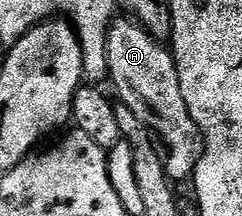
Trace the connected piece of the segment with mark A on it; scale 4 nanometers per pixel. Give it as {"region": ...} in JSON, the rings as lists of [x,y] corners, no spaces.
{"region":[[[126,16],[119,17],[111,22],[108,32],[108,78],[114,81],[120,102],[156,135],[157,141],[164,147],[166,171],[171,183],[189,183],[202,159],[202,135],[188,112],[188,104],[184,104],[174,55],[162,46],[165,45],[153,38],[141,24]]]}

